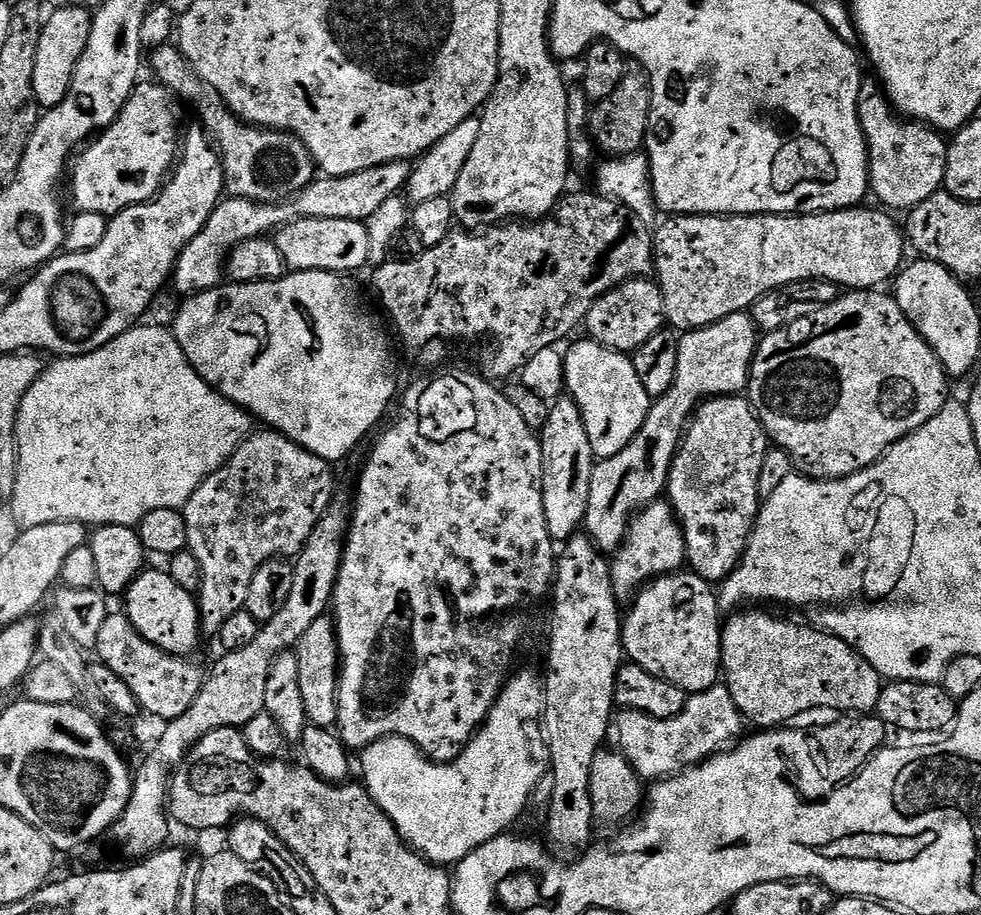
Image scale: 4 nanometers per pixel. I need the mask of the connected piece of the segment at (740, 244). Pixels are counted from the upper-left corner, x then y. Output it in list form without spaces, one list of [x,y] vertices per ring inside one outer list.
[[[868,207],[786,216],[677,216],[665,219],[665,224],[654,232],[654,276],[666,302],[667,323],[681,333],[705,328],[735,312],[748,312],[758,298],[776,288],[800,284],[803,280],[829,280],[844,290],[879,289],[888,279],[889,283],[905,263],[906,236],[901,225],[899,228],[887,211]]]

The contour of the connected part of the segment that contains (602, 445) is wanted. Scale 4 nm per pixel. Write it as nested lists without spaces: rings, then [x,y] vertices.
[[[583,338],[569,351],[565,351],[565,384],[567,395],[578,406],[582,414],[582,422],[586,422],[586,434],[590,434],[590,450],[594,450],[597,460],[614,458],[614,454],[622,454],[626,446],[642,430],[646,422],[646,414],[652,409],[653,397],[646,394],[646,386],[638,378],[631,359],[625,353],[615,352],[601,344],[595,344],[590,338]]]

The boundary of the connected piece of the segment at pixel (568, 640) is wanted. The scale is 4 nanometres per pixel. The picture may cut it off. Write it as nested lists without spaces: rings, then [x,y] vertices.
[[[579,530],[562,544],[562,551],[556,558],[556,579],[554,581],[554,599],[552,604],[552,633],[548,636],[548,676],[543,677],[544,682],[544,718],[542,727],[544,738],[548,741],[548,763],[550,765],[550,780],[556,785],[552,788],[552,798],[548,802],[548,840],[547,843],[553,849],[556,848],[580,848],[584,850],[593,843],[592,824],[596,820],[596,811],[592,801],[592,767],[594,758],[599,756],[605,747],[604,739],[610,736],[610,725],[614,720],[614,705],[616,704],[616,679],[622,665],[625,663],[624,634],[622,631],[622,604],[614,594],[614,582],[612,581],[612,565],[609,557],[600,551],[595,542],[588,536],[587,531]]]

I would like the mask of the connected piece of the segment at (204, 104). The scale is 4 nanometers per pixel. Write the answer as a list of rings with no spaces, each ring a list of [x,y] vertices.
[[[175,43],[164,44],[155,49],[151,56],[152,72],[156,75],[153,77],[164,82],[169,76],[172,81],[167,81],[168,91],[173,97],[192,104],[193,110],[200,115],[199,123],[220,153],[220,161],[224,167],[224,187],[229,197],[253,200],[259,204],[282,204],[297,196],[303,188],[317,179],[318,169],[312,161],[310,150],[293,132],[279,132],[277,128],[257,128],[255,124],[245,124],[240,117],[229,112],[220,96],[198,78]]]

